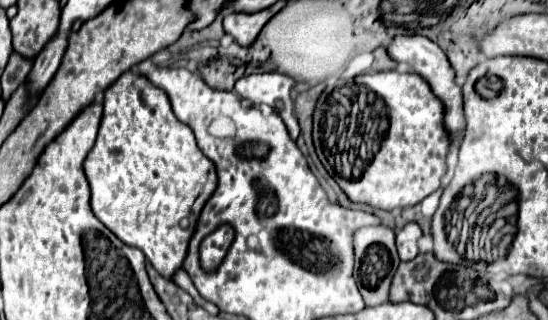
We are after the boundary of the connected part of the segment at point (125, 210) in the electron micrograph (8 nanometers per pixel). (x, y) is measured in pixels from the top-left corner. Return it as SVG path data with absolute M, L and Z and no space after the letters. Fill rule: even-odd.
M124 73L106 89L104 115L98 131L96 145L84 161L88 183L92 185L92 211L94 215L126 245L140 249L152 267L166 279L172 281L182 261L186 259L190 239L198 225L198 213L202 205L214 193L218 183L214 161L200 153L194 133L188 125L176 119L168 95L152 85L142 75Z

